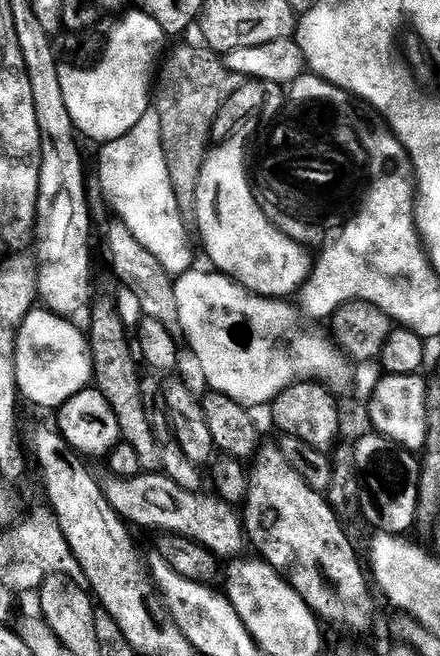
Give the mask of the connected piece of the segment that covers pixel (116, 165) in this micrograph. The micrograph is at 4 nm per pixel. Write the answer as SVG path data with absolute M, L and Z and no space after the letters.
M116 140L112 145L103 148L98 160L98 178L100 186L108 198L112 209L119 215L119 221L125 225L129 233L141 244L141 246L156 258L160 267L164 269L167 277L179 278L187 273L192 264L190 248L188 246L188 234L182 219L178 218L178 198L175 188L171 183L170 165L161 147L154 144L148 151L136 150L126 144L127 141Z

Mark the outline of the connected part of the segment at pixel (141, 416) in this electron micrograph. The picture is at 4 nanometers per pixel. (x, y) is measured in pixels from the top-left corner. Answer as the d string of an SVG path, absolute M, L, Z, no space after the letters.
M97 299L91 305L92 329L87 329L86 339L92 349L92 375L95 387L106 398L120 427L122 440L129 443L137 454L137 460L144 472L155 472L161 467L161 445L156 444L148 412L144 409L144 396L140 393L140 376L136 373L136 360L128 349L125 324L120 320L115 303L111 299Z

